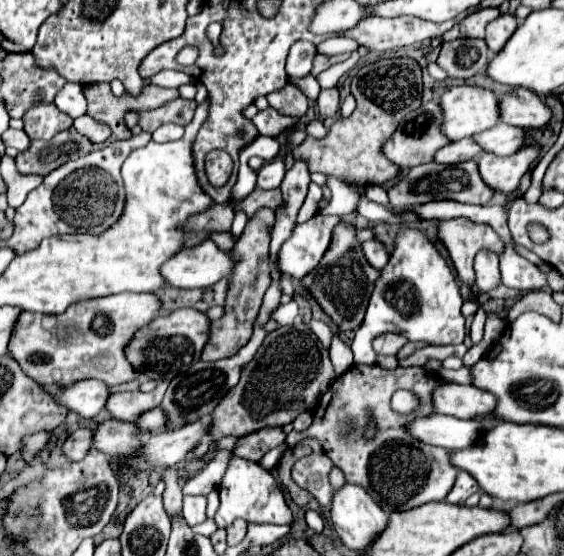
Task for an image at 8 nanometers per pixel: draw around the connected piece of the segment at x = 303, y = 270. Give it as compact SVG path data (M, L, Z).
M314 215L310 221L296 225L276 257L276 267L280 273L294 279L302 279L306 273L310 273L324 257L332 239L332 229L340 221L340 217Z

